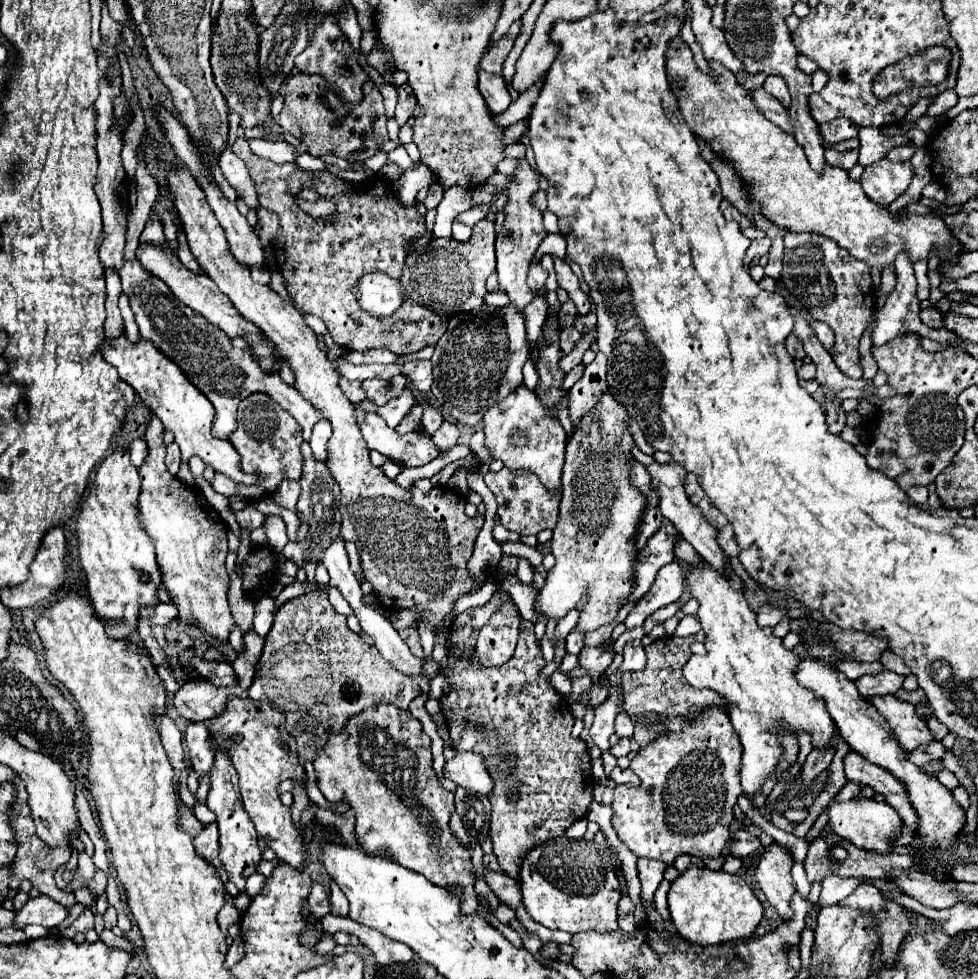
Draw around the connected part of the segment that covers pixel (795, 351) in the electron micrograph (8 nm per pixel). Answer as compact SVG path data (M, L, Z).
M788 336L786 338L786 350L788 350L788 354L794 358L794 360L802 360L806 354L804 354L804 350L800 348L800 342L796 340L796 336Z

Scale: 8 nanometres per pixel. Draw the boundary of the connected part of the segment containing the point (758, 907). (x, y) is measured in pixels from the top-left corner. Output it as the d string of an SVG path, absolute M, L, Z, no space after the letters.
M690 866L672 882L668 892L668 910L678 934L698 946L750 938L762 920L762 904L742 878L724 870L698 866Z

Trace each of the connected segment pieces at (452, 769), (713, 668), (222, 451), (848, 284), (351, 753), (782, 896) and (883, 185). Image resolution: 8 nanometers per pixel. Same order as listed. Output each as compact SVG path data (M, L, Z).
M456 752L456 758L444 766L444 778L452 780L456 786L484 796L488 796L494 788L492 778L482 764L482 758L472 752Z
M708 564L700 568L690 566L686 574L686 584L690 594L700 602L700 610L696 616L702 624L702 630L706 632L706 654L692 654L692 658L684 666L684 678L690 686L716 690L730 702L728 716L744 748L740 770L744 796L754 802L758 790L762 790L766 780L774 778L776 782L786 782L786 790L800 784L800 790L794 796L780 796L774 802L776 806L784 808L790 806L790 802L794 800L806 798L814 788L814 782L802 780L802 768L794 776L790 774L792 766L786 770L778 770L784 756L780 730L786 730L792 736L808 732L812 748L824 750L830 748L836 726L828 716L824 700L816 698L812 690L800 686L796 680L796 670L802 658L784 648L782 640L776 638L770 628L760 628L756 624L756 614L746 602L744 586L730 566L726 566L724 572L718 572Z
M120 336L116 340L106 340L104 360L108 360L118 370L120 378L136 390L136 394L146 404L146 408L164 424L164 430L174 434L174 442L180 446L182 464L188 464L192 456L200 456L206 466L214 468L214 472L224 474L238 484L260 482L260 476L242 472L240 454L228 440L220 440L210 434L212 420L214 420L214 408L210 400L194 384L190 384L184 372L180 372L180 368L176 368L172 360L164 358L164 354L152 342L140 340L138 344L132 344L126 340L126 336Z
M786 232L784 236L784 270L782 284L808 308L814 320L826 322L836 334L836 346L832 358L836 366L852 378L862 378L862 368L858 366L858 340L864 334L872 314L874 314L874 292L870 266L850 256L848 250L840 248L834 240L810 234Z
M380 704L376 708L368 708L368 712L362 712L360 716L352 716L352 720L348 720L348 724L344 726L344 730L340 734L330 734L330 740L326 742L326 746L322 748L322 752L318 754L316 762L314 762L314 768L316 768L316 774L318 774L318 788L322 790L322 794L326 796L328 802L332 804L338 804L338 802L348 802L350 810L354 812L356 816L356 842L358 846L368 854L368 856L382 856L390 862L396 862L408 870L414 870L418 874L424 874L432 884L440 886L440 888L446 888L450 890L452 894L456 894L456 884L462 888L460 892L460 914L462 916L470 916L470 914L476 914L480 904L476 900L476 892L474 892L474 874L472 874L472 864L470 864L470 854L466 850L466 846L462 842L458 842L458 838L454 836L454 832L450 830L450 812L454 810L454 794L448 792L446 788L442 788L440 780L436 778L434 770L432 770L432 752L430 752L430 736L422 730L422 724L408 712L408 710L402 710L402 708L396 708L392 704Z
M772 842L770 846L764 848L754 872L754 880L758 888L762 890L770 906L778 910L782 920L794 918L792 908L790 908L790 900L796 892L792 874L790 874L792 866L794 866L794 858L792 858L790 848L778 842Z
M880 160L864 168L860 186L876 204L892 204L912 182L914 170L910 162Z

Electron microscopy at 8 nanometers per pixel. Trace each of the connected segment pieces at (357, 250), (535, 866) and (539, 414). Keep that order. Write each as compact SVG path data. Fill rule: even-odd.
M236 138L230 150L246 162L258 190L260 206L276 212L280 218L276 258L286 280L286 292L302 314L322 318L334 342L348 350L364 352L372 348L386 348L394 354L410 354L440 340L448 328L448 318L440 316L438 322L438 316L434 316L432 322L432 312L414 300L406 300L402 308L386 318L368 316L368 312L360 310L356 304L356 280L364 272L380 268L392 278L400 278L408 256L408 242L414 240L412 250L418 250L428 246L432 240L426 232L424 216L418 214L416 206L402 206L394 198L394 186L386 178L374 176L362 184L352 184L340 180L328 170L306 174L300 172L296 164L276 164L256 156L246 138ZM302 186L314 186L320 196L330 196L336 204L338 220L324 224L298 210L294 206L294 196Z
M552 838L536 848L532 848L522 864L520 864L520 890L522 890L522 904L526 912L532 916L534 922L550 928L550 930L566 930L570 934L596 930L608 932L618 928L618 900L620 900L620 882L614 874L614 866L610 856L596 846L596 842L586 840L570 840L570 838Z
M524 384L510 392L500 404L492 406L482 420L486 434L484 446L490 456L502 460L510 470L528 470L540 478L546 490L554 492L560 488L560 474L564 464L566 432L556 416L540 402L540 398Z

